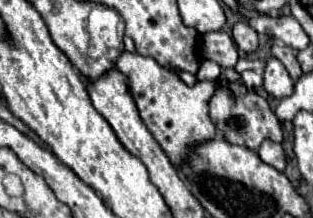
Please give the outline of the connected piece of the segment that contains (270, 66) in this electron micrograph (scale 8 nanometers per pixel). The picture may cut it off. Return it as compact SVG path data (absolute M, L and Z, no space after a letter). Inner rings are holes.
M269 58L265 64L265 74L263 74L263 88L269 92L269 96L281 100L291 96L293 90L293 80L285 66L277 58Z

